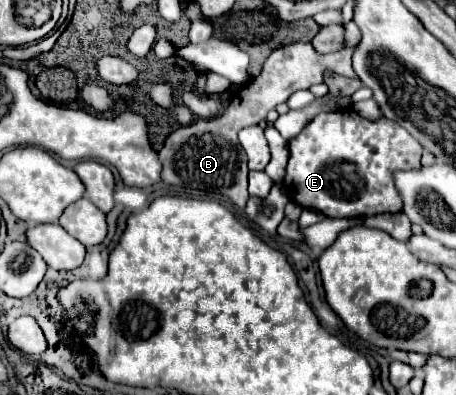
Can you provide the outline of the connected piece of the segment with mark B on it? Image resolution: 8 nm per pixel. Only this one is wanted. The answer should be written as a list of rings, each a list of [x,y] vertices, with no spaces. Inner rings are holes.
[[[296,42],[291,45],[277,47],[263,63],[263,73],[251,79],[245,87],[241,87],[231,99],[227,111],[213,119],[195,119],[187,127],[175,129],[163,149],[159,151],[159,161],[163,163],[163,183],[177,187],[191,187],[203,191],[215,191],[229,197],[237,207],[245,207],[249,197],[247,193],[247,157],[243,147],[237,141],[237,133],[243,127],[257,125],[267,117],[267,113],[277,105],[287,101],[293,91],[309,89],[315,83],[321,83],[323,73],[331,71],[345,77],[355,77],[351,67],[353,47],[321,55],[315,51],[311,43]]]

